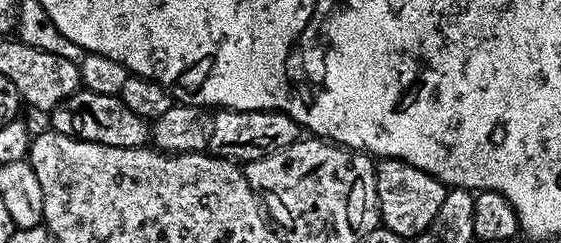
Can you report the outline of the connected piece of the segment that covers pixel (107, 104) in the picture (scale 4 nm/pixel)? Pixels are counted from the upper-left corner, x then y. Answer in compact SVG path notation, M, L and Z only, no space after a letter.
M78 90L52 108L50 119L52 119L51 131L75 140L119 148L142 148L150 140L149 121L134 114L134 110L129 110L126 102L122 102L119 96L110 94L94 94Z

